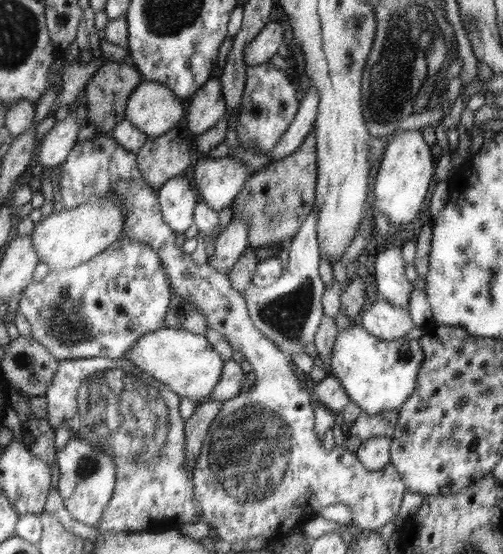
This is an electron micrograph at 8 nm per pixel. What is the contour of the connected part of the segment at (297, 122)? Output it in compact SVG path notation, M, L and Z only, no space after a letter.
M310 87L305 95L300 98L294 122L287 128L280 142L268 153L271 158L270 162L279 161L281 158L296 152L302 146L305 138L313 130L318 103L317 90Z

